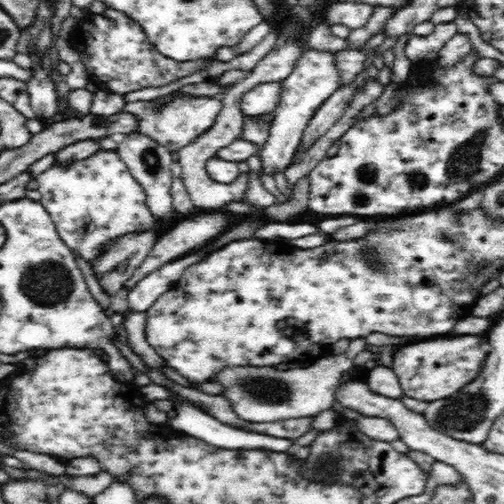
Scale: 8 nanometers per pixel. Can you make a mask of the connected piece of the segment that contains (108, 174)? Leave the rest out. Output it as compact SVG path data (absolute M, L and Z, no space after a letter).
M100 150L88 158L72 164L71 167L58 167L55 163L52 168L48 168L40 176L36 176L33 186L42 195L39 201L50 213L61 240L70 249L77 251L86 262L91 262L94 257L99 255L108 240L128 234L132 229L147 229L153 224L152 213L146 206L146 193L136 179L130 175L124 160L120 158L116 150Z

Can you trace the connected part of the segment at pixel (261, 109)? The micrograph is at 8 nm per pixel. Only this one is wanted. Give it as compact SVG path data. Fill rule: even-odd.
M281 81L257 84L242 95L242 102L240 102L242 115L258 117L262 114L274 113L279 104L281 90Z

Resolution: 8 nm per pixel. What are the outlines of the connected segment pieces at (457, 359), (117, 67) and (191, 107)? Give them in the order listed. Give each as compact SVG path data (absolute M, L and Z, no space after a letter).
M483 335L450 336L450 340L430 340L408 346L399 346L393 356L392 370L400 380L403 394L431 403L438 399L448 399L456 391L475 382L486 367L488 352L482 344L486 341Z
M108 8L100 14L88 12L74 27L68 41L80 55L80 62L84 64L89 76L100 82L101 93L107 89L124 95L134 90L168 86L184 76L206 70L214 61L214 58L210 58L180 63L166 58L150 44L144 31L128 15Z
M178 93L171 95L170 100L162 104L155 101L128 102L123 112L132 114L138 123L138 133L150 137L152 141L166 147L170 152L177 152L180 148L195 142L204 132L210 131L219 120L225 102L222 97L188 95Z

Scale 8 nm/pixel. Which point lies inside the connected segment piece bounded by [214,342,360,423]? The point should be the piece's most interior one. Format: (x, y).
(257, 394)

